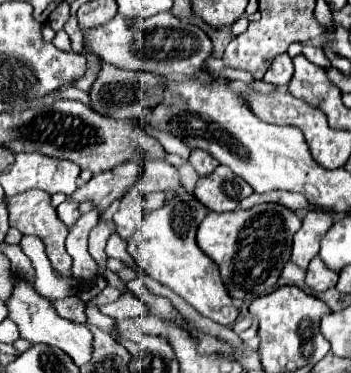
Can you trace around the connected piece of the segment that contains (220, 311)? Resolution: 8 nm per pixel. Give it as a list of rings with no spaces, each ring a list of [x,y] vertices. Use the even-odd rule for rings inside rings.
[[[179,191],[161,209],[145,211],[137,233],[129,239],[127,251],[135,263],[153,279],[171,287],[179,297],[183,297],[201,315],[213,319],[221,325],[231,325],[237,319],[237,305],[229,297],[217,265],[199,249],[195,233],[199,223],[205,219],[209,209],[195,199],[193,193]]]

